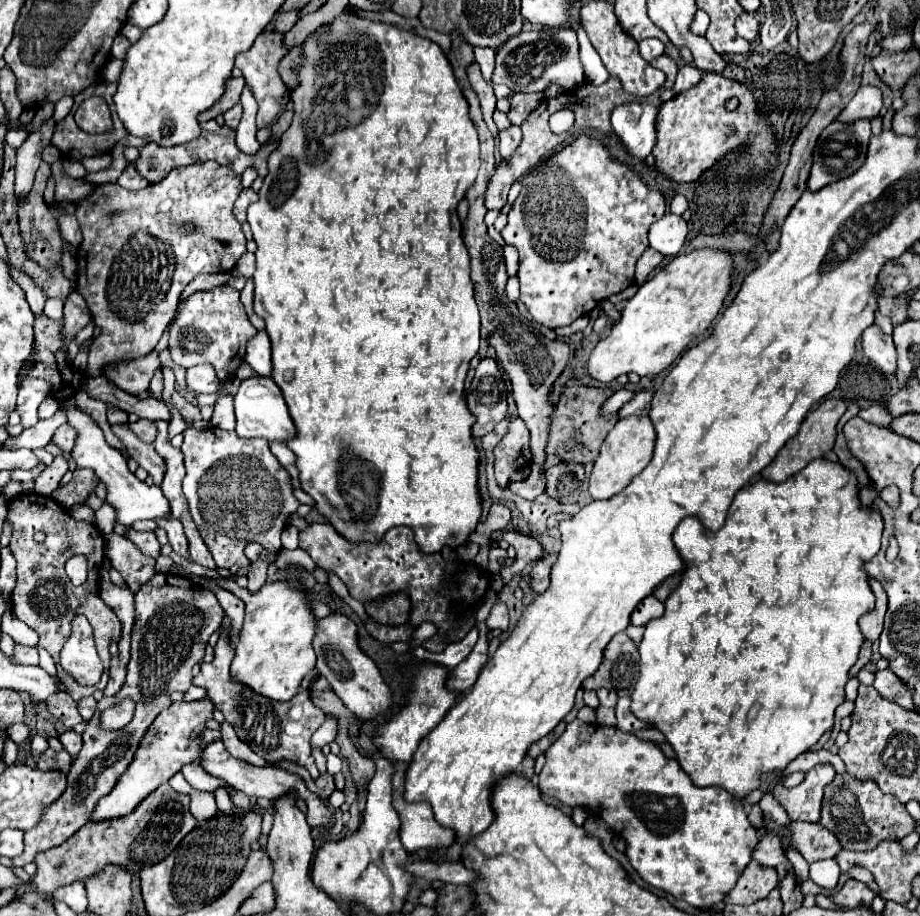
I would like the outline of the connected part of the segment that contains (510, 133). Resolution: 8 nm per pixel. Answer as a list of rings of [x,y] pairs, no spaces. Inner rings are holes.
[[[511,125],[509,129],[499,131],[499,149],[503,159],[511,157],[513,151],[519,147],[519,143],[521,143],[521,129],[517,125]]]

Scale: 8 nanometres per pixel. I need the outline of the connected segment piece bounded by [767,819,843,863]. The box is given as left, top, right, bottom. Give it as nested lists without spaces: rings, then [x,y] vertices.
[[[767,819],[767,829],[777,831],[783,837],[783,845],[787,845],[787,843],[795,845],[801,851],[801,855],[807,859],[807,863],[815,863],[821,859],[833,859],[843,849],[839,845],[837,837],[819,823],[801,823],[801,821],[791,823],[789,841],[785,837],[785,831],[779,829],[771,819]]]

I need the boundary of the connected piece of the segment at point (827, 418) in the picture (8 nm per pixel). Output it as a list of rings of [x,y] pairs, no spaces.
[[[827,399],[827,401],[823,401],[817,409],[813,409],[813,411],[805,417],[805,421],[803,421],[799,433],[797,433],[793,439],[789,439],[789,441],[785,443],[785,447],[779,451],[779,455],[773,459],[773,463],[767,465],[767,467],[761,471],[761,477],[763,477],[765,481],[773,481],[773,483],[785,481],[785,479],[789,479],[791,475],[795,475],[797,471],[801,471],[803,467],[807,467],[813,459],[819,459],[819,457],[823,457],[827,451],[831,451],[831,449],[833,449],[833,443],[835,443],[835,425],[837,425],[837,421],[841,419],[841,415],[845,413],[845,409],[847,409],[847,405],[845,405],[841,399]]]

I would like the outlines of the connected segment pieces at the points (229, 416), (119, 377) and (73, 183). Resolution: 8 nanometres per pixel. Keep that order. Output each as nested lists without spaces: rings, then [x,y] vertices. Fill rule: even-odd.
[[[219,389],[211,423],[213,423],[213,427],[221,427],[221,429],[231,429],[231,427],[235,427],[233,395],[225,395],[225,393],[221,393],[221,389]]]
[[[170,325],[161,336],[161,341],[157,343],[155,351],[151,351],[149,355],[145,355],[141,359],[119,363],[119,367],[109,367],[105,377],[109,381],[113,381],[117,387],[121,387],[123,391],[131,393],[131,395],[139,395],[139,393],[147,391],[149,389],[149,381],[153,377],[153,371],[161,365],[157,355],[163,349],[167,349],[167,345],[169,345],[169,330]]]
[[[61,161],[53,163],[51,169],[53,169],[55,181],[57,181],[55,197],[57,197],[59,203],[67,203],[67,201],[75,201],[75,203],[77,203],[77,201],[85,199],[85,197],[91,193],[93,185],[87,183],[85,179],[73,179],[73,177],[69,177],[69,175],[63,171]]]

